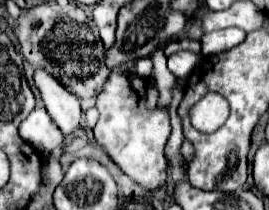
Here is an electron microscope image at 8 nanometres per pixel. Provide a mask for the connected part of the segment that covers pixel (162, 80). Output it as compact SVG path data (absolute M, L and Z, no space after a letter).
M159 46L151 54L151 60L153 60L153 80L161 92L159 104L169 104L171 102L171 88L175 84L175 76L171 76L171 72L167 68L167 58L163 54L162 46Z

